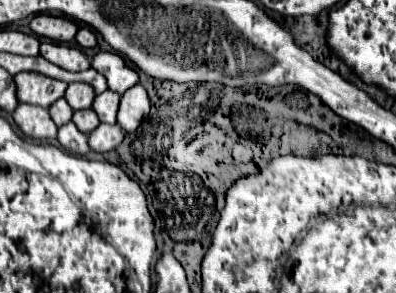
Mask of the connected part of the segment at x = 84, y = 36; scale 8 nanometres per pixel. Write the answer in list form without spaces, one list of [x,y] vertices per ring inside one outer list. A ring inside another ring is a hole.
[[[81,27],[81,29],[79,29],[79,33],[75,35],[75,41],[77,41],[77,45],[83,47],[83,49],[87,49],[87,47],[95,47],[95,45],[97,45],[97,37],[95,37],[95,33],[93,33],[91,29],[87,29],[87,27]]]

